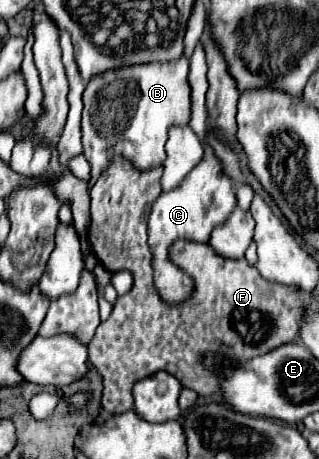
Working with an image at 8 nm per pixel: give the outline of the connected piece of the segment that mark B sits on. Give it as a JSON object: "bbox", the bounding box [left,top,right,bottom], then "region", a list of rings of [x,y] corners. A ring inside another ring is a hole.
{"bbox":[82,55,192,181],"region":[[[182,55],[178,61],[156,61],[144,65],[122,67],[114,71],[106,71],[94,77],[82,95],[84,111],[82,111],[82,147],[84,157],[90,163],[90,177],[96,181],[102,171],[110,165],[112,155],[126,157],[136,169],[156,169],[164,163],[166,139],[168,129],[172,125],[188,125],[192,99],[190,99],[190,85],[188,85],[188,59]]]}

